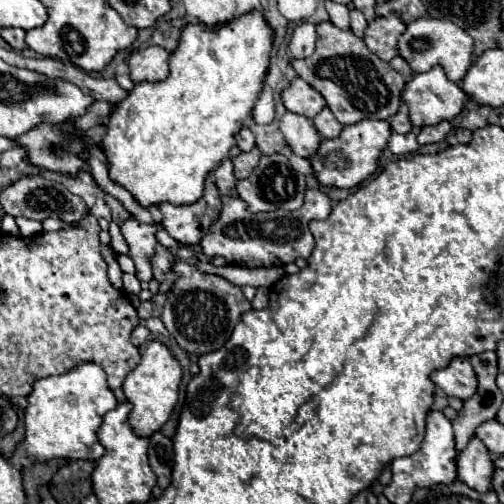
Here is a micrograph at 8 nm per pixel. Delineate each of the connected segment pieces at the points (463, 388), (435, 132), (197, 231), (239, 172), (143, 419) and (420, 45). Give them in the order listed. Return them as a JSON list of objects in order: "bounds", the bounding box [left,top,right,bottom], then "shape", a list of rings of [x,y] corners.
[{"bounds":[430,359,478,401],"shape":[[[454,359],[446,369],[438,369],[430,375],[430,379],[446,393],[452,397],[458,397],[462,401],[470,399],[476,393],[478,381],[476,373],[470,365],[468,359]]]},{"bounds":[416,121,452,145],"shape":[[[442,121],[440,125],[422,127],[420,133],[416,135],[416,139],[418,139],[420,145],[426,145],[426,143],[438,143],[438,141],[444,141],[444,137],[448,135],[450,129],[452,129],[452,125],[450,125],[448,121]]]},{"bounds":[162,179,222,245],"shape":[[[206,179],[204,195],[196,203],[186,205],[184,211],[162,211],[162,225],[176,241],[186,245],[198,245],[204,231],[218,217],[220,207],[222,203],[218,189],[212,179]]]},{"bounds":[232,149,260,179],"shape":[[[252,149],[252,151],[248,151],[248,153],[240,153],[238,157],[234,157],[232,159],[232,163],[234,163],[234,175],[238,177],[238,179],[244,179],[244,177],[248,177],[250,173],[252,173],[252,169],[258,165],[258,161],[260,161],[260,149]]]},{"bounds":[122,341,182,437],"shape":[[[150,341],[142,361],[138,363],[132,373],[124,379],[122,391],[126,395],[126,401],[132,403],[132,411],[128,415],[130,427],[138,437],[150,437],[154,431],[158,431],[170,417],[176,401],[178,401],[178,383],[182,379],[182,369],[180,363],[172,357],[172,353],[160,343],[160,341]]]},{"bounds":[398,19,474,83],"shape":[[[442,19],[412,21],[398,41],[398,53],[410,65],[414,73],[422,73],[422,71],[428,71],[440,65],[446,71],[446,77],[456,83],[464,77],[464,73],[472,65],[472,59],[474,59],[472,47],[474,47],[474,41],[470,35],[466,35],[464,29],[456,27],[450,21],[442,21]]]}]

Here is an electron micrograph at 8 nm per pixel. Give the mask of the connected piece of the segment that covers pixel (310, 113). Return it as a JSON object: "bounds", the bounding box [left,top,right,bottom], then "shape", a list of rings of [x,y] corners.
{"bounds":[282,77,324,119],"shape":[[[300,77],[294,79],[292,85],[288,85],[284,91],[282,91],[282,101],[284,101],[284,107],[292,113],[300,113],[308,119],[312,119],[316,113],[320,113],[324,109],[324,97],[314,91],[306,81],[302,81]]]}

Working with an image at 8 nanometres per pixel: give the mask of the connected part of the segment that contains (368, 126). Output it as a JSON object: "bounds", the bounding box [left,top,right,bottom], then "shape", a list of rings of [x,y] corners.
{"bounds":[310,119,390,189],"shape":[[[364,119],[360,123],[348,125],[342,129],[342,133],[334,139],[324,139],[320,143],[318,153],[310,159],[314,177],[324,187],[338,187],[338,189],[352,189],[360,185],[364,179],[368,179],[378,165],[378,157],[382,149],[386,147],[386,141],[390,137],[390,125],[388,121],[374,121]]]}

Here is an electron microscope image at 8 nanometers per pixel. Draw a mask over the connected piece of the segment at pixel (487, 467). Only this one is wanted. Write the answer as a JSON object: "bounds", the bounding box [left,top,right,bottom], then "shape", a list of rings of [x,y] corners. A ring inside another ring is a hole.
{"bounds":[456,437,494,493],"shape":[[[472,437],[468,447],[462,453],[458,453],[456,467],[458,479],[464,481],[468,487],[476,489],[478,493],[490,491],[490,475],[494,467],[486,445],[478,437]]]}

